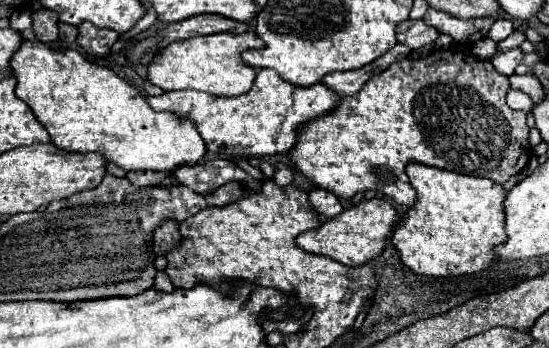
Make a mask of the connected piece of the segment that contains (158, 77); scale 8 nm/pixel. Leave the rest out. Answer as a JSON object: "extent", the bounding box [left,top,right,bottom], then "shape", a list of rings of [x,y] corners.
{"extent":[148,32,264,96],"shape":[[[222,32],[214,36],[198,36],[170,44],[148,66],[148,80],[162,90],[202,90],[214,96],[240,96],[246,94],[256,78],[256,70],[242,62],[242,52],[262,48],[264,40],[254,32],[234,34]]]}

